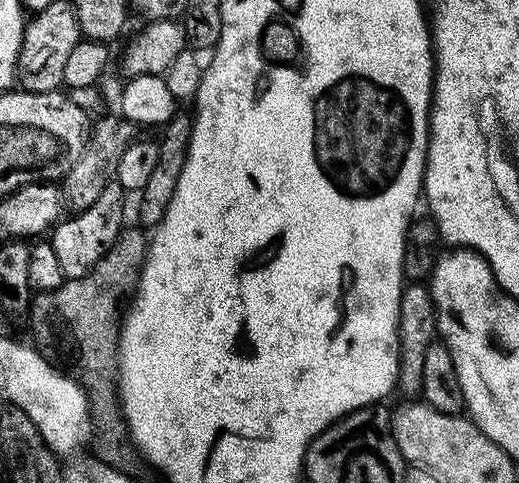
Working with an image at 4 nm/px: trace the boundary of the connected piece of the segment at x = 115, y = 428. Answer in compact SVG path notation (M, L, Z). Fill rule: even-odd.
M123 230L118 240L96 261L91 271L66 279L58 286L58 311L66 315L78 343L82 343L82 355L86 359L86 383L84 390L90 400L92 412L92 431L102 442L102 455L107 464L118 465L121 459L130 455L131 444L127 442L128 428L126 416L120 406L120 387L116 380L118 370L118 343L122 333L124 308L138 286L138 277L142 274L142 262L146 259L148 235L145 230Z

